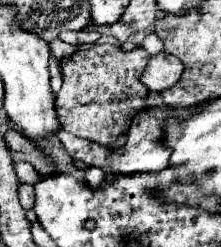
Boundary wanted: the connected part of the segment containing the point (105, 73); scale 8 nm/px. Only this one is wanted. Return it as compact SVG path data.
M93 44L89 50L79 50L71 56L61 60L61 74L63 86L57 92L55 108L61 122L61 128L77 138L85 138L97 144L113 144L119 136L123 136L139 110L147 108L147 94L149 90L141 84L141 74L149 62L149 54L145 48L135 48L131 52L121 52L113 44Z

